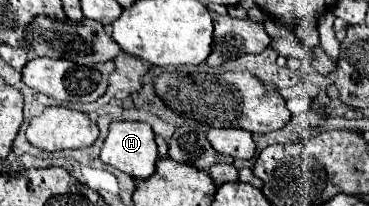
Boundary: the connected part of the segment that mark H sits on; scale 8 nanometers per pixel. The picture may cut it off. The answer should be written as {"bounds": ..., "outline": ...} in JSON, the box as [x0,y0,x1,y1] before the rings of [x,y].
{"bounds":[100,121,158,179],"outline":[[[142,121],[110,123],[100,159],[134,179],[150,177],[156,171],[158,159],[152,127]]]}

